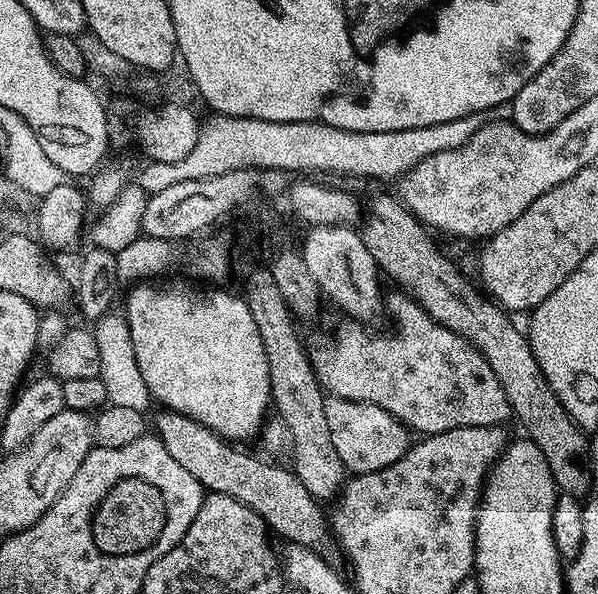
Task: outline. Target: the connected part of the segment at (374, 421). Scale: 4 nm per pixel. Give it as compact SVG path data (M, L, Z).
M325 398L326 420L330 427L330 441L337 450L338 457L349 472L365 475L386 465L394 465L406 454L410 446L409 428L394 418L386 409L362 401Z

